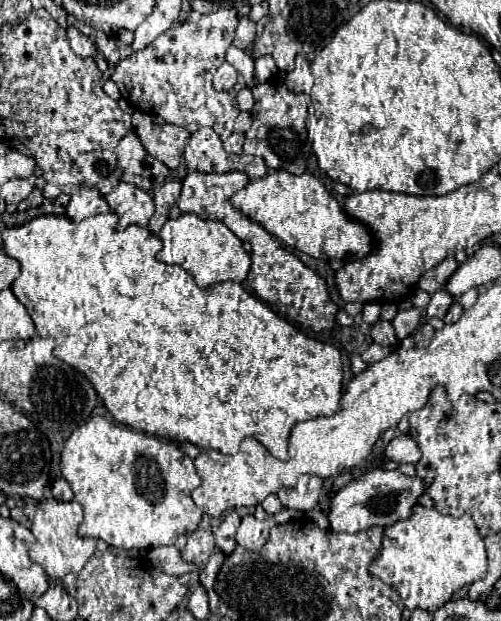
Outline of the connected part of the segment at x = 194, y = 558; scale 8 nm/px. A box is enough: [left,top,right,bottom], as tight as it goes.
[182,529,214,565]

